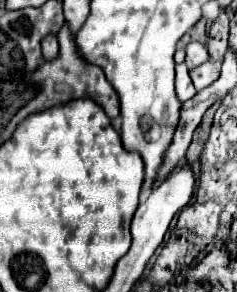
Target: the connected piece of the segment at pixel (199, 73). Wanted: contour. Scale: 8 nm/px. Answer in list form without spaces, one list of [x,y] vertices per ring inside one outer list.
[[[205,62],[205,64],[191,70],[191,80],[193,80],[197,90],[207,88],[209,84],[213,84],[217,80],[217,76],[219,76],[219,70],[211,62]]]

